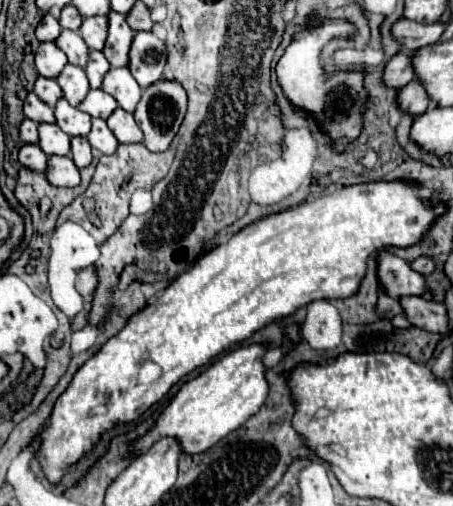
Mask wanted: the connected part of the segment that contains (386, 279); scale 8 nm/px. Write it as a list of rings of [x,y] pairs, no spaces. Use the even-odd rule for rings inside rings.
[[[381,250],[377,254],[377,278],[385,294],[389,294],[391,298],[421,296],[423,292],[427,292],[425,278],[411,270],[405,260],[387,250]]]

